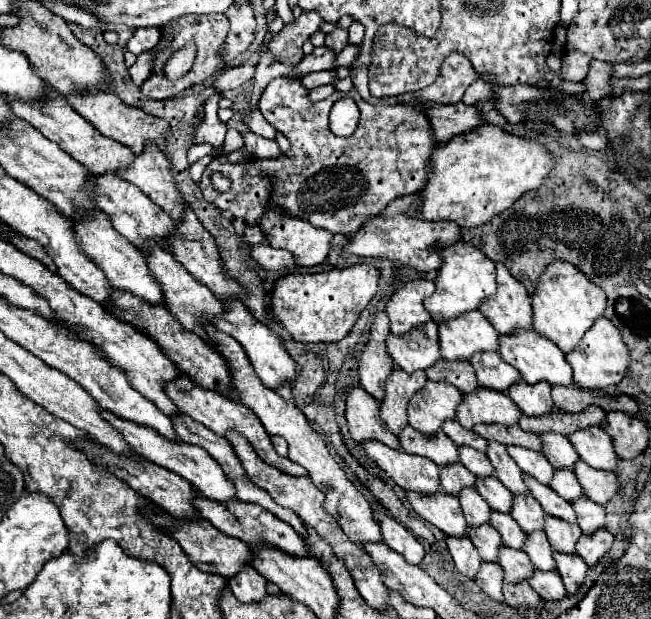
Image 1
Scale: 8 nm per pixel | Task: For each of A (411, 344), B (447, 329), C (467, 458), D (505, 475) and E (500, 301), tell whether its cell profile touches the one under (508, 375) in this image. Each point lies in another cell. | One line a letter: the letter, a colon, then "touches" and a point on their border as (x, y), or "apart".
A: apart
B: touches (482, 351)
C: apart
D: apart
E: apart

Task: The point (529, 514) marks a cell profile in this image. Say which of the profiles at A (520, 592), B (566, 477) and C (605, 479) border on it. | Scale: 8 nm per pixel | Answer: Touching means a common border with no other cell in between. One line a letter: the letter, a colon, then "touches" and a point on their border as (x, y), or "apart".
A: apart
B: apart
C: apart

